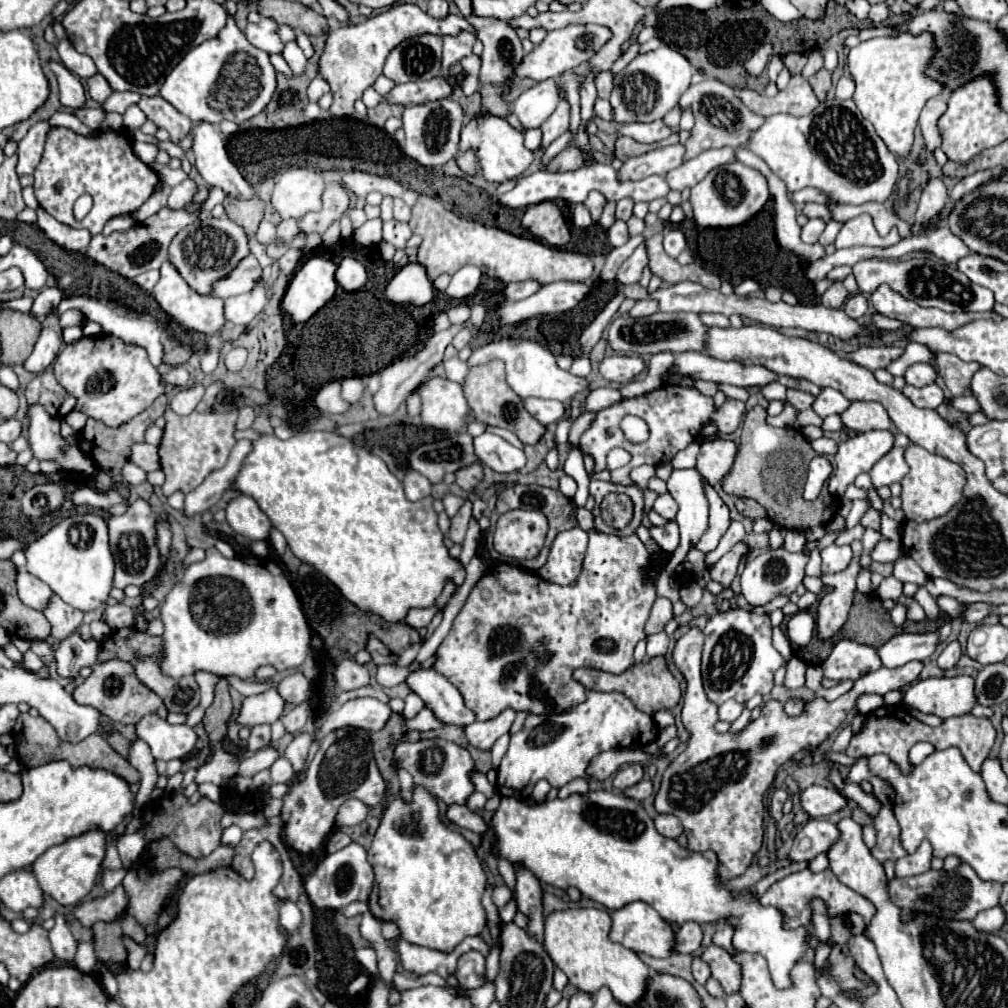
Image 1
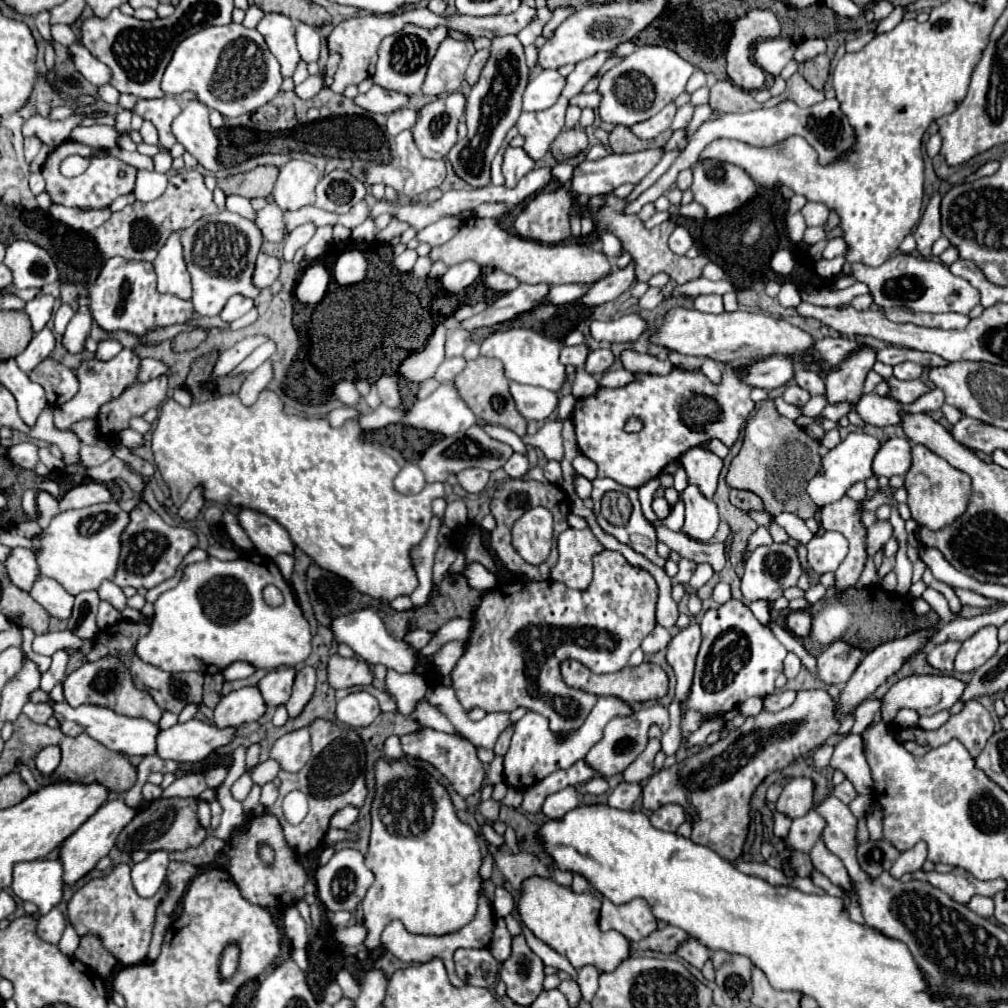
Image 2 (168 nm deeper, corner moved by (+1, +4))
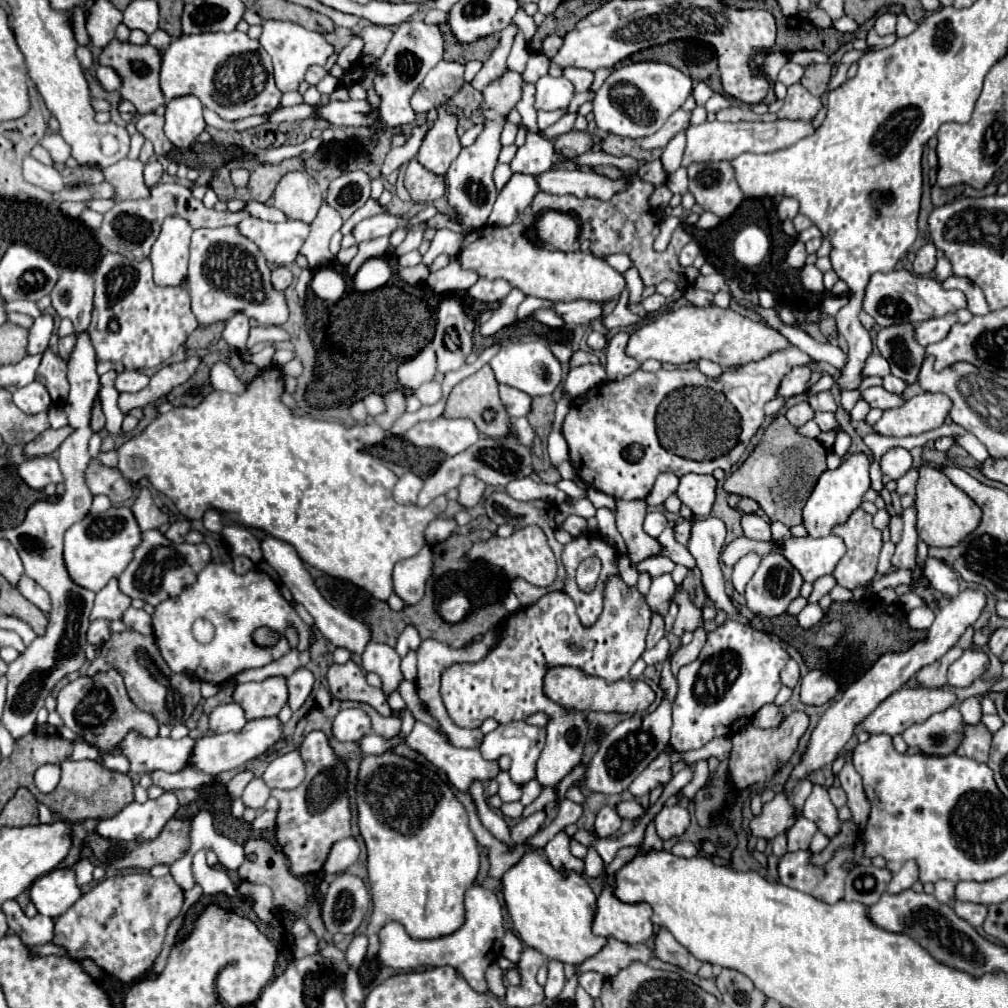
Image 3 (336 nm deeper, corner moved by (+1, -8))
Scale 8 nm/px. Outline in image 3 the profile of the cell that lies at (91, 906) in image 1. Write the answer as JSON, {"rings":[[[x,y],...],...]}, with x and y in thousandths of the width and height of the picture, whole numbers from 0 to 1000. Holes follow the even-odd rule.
{"rings":[[[126,866],[100,874],[55,914],[53,936],[66,941],[72,951],[92,951],[102,963],[122,975],[142,969],[160,943],[164,922],[176,910],[182,882],[170,868],[152,872],[148,866]]]}

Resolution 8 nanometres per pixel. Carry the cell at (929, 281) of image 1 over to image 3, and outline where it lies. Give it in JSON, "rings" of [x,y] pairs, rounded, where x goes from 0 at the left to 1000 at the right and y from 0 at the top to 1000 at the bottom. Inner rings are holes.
{"rings":[[[898,267],[882,269],[882,271],[868,271],[858,287],[858,297],[856,297],[856,309],[862,311],[874,324],[894,322],[894,320],[908,322],[920,316],[949,311],[951,307],[957,307],[957,305],[959,301],[953,289],[939,289],[934,285],[930,277],[912,275]]]}

